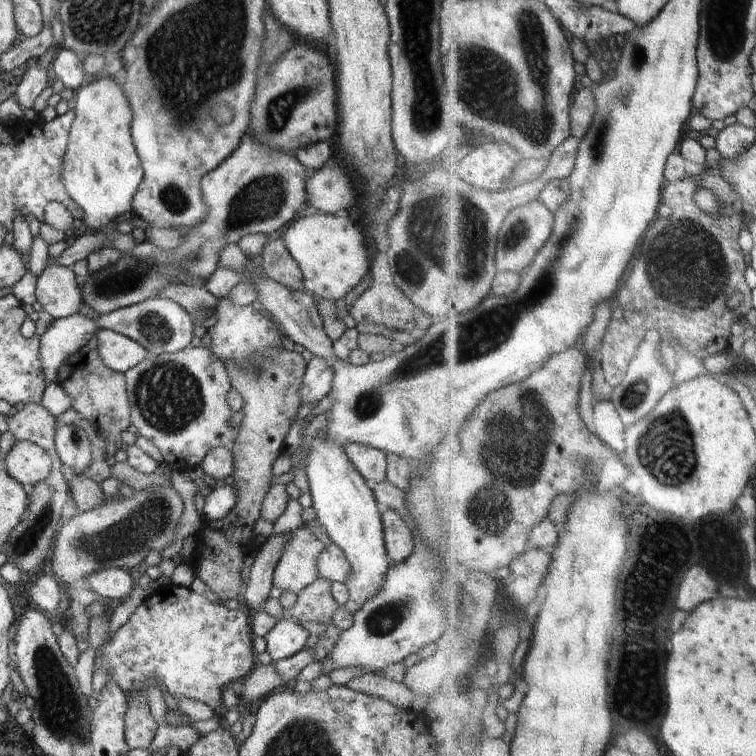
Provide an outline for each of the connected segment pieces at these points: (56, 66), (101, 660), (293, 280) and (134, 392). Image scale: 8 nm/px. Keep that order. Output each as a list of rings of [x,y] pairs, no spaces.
[[[62,47],[56,50],[50,72],[52,78],[62,80],[65,88],[76,89],[88,81],[83,69],[83,57]]]
[[[166,584],[154,592],[103,647],[96,649],[93,692],[97,695],[103,690],[111,672],[111,679],[125,692],[126,697],[141,695],[149,702],[148,682],[153,681],[157,688],[166,690],[175,699],[185,696],[208,704],[214,711],[220,710],[222,688],[232,686],[235,680],[244,680],[253,670],[253,639],[250,615],[243,607],[231,610],[220,601],[212,604],[204,595],[196,594],[190,588]]]
[[[273,236],[263,248],[260,258],[266,276],[293,291],[308,292],[301,268],[292,258],[282,236]]]
[[[190,345],[177,353],[153,355],[140,361],[140,364],[127,370],[123,375],[131,408],[131,424],[136,426],[137,435],[144,436],[160,450],[163,462],[172,471],[192,471],[200,467],[207,452],[214,447],[231,450],[238,432],[230,426],[230,417],[234,412],[230,410],[226,401],[231,389],[231,380],[223,362],[216,358],[209,348]]]

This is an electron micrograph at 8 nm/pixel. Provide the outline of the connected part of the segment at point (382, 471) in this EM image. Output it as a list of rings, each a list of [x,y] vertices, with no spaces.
[[[346,443],[343,449],[365,480],[387,480],[387,458],[381,450],[360,443]]]

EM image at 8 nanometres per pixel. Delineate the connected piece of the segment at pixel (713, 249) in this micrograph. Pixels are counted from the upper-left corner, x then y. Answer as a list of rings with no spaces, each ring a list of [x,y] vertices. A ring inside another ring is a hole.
[[[714,171],[666,185],[663,202],[670,206],[673,214],[658,218],[644,235],[638,266],[632,262],[620,286],[620,296],[617,296],[620,304],[616,304],[618,308],[613,312],[613,320],[601,348],[603,374],[612,388],[620,386],[627,379],[632,359],[652,329],[658,329],[664,337],[664,358],[677,358],[670,338],[672,334],[677,336],[680,345],[704,362],[730,348],[734,324],[742,324],[742,318],[746,318],[754,308],[752,288],[746,282],[748,260],[740,246],[739,236],[742,230],[750,230],[752,218],[734,219],[731,210],[735,189],[721,172]],[[704,186],[712,188],[721,198],[722,219],[713,218],[696,204],[696,193]],[[738,290],[744,294],[744,300],[739,308],[730,310],[728,300]]]

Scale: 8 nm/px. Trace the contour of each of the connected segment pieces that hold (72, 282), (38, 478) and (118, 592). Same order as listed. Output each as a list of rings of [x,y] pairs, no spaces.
[[[46,265],[37,278],[37,301],[54,320],[76,314],[84,304],[80,280],[70,267]]]
[[[16,441],[4,464],[8,474],[26,488],[44,482],[53,467],[51,456],[32,441]]]
[[[106,566],[98,572],[88,575],[84,579],[92,585],[95,595],[101,599],[103,597],[124,598],[128,596],[132,589],[137,586],[138,573],[127,569],[115,569]]]

